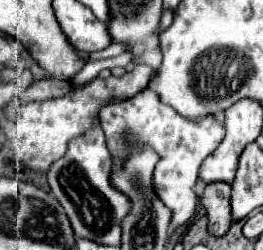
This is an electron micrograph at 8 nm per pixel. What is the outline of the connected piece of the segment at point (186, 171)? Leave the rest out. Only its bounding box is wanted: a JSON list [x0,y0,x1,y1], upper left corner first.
[99,89,225,229]

